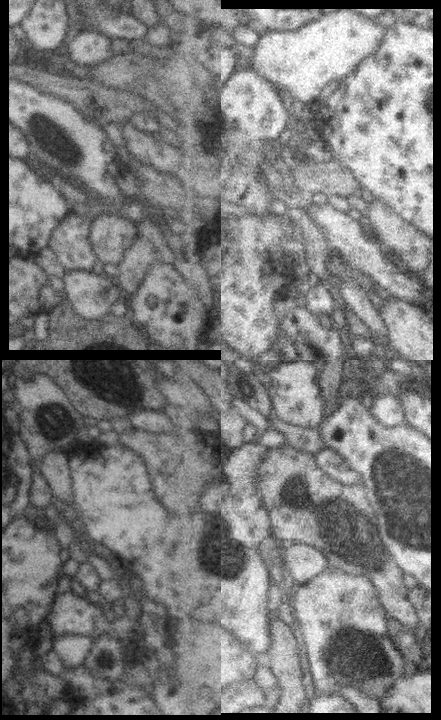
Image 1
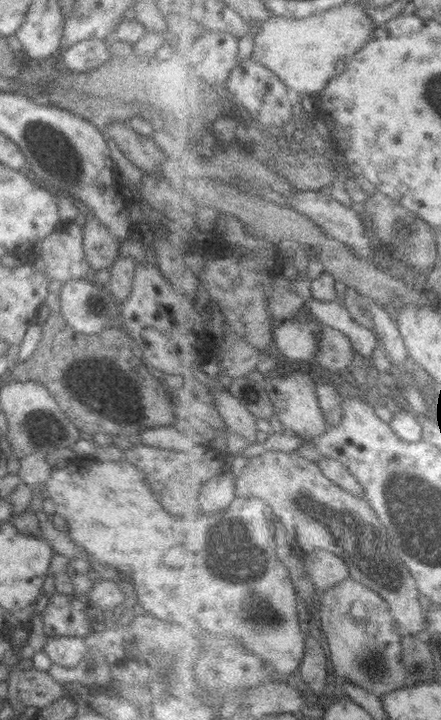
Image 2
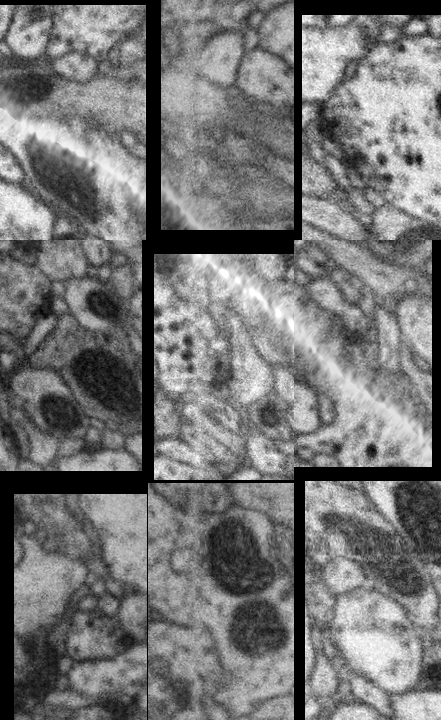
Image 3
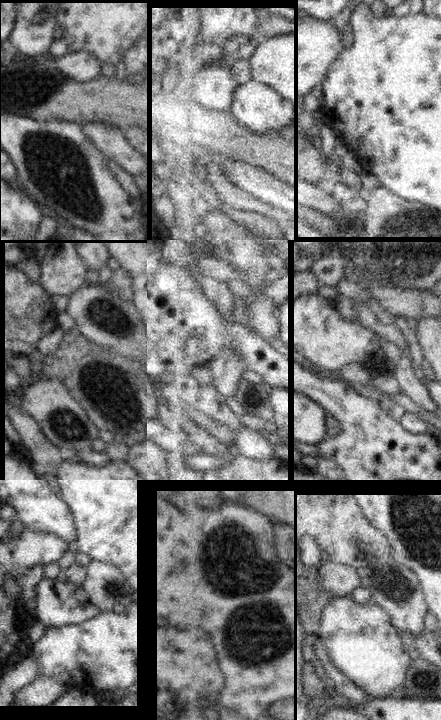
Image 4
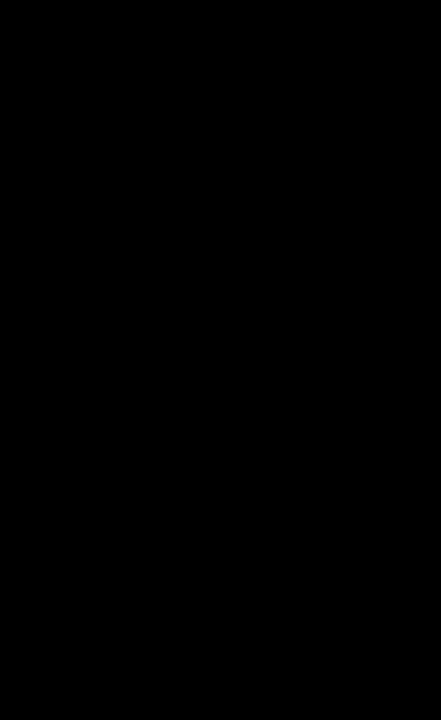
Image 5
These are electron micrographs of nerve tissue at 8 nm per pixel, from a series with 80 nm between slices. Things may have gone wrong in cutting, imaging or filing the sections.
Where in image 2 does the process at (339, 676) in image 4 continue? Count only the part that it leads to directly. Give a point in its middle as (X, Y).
(363, 697)

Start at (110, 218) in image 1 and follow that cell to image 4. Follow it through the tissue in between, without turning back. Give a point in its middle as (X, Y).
(92, 252)

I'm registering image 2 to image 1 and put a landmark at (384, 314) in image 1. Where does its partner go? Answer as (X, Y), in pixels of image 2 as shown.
(389, 309)

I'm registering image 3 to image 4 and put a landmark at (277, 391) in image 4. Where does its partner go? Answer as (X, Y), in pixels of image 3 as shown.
(293, 412)

